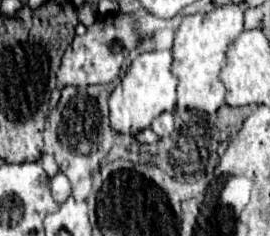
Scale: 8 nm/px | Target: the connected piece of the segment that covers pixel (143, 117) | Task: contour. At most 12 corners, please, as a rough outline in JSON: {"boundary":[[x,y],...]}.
{"boundary":[[171,51],[141,53],[109,97],[111,129],[137,135],[175,111]]}

